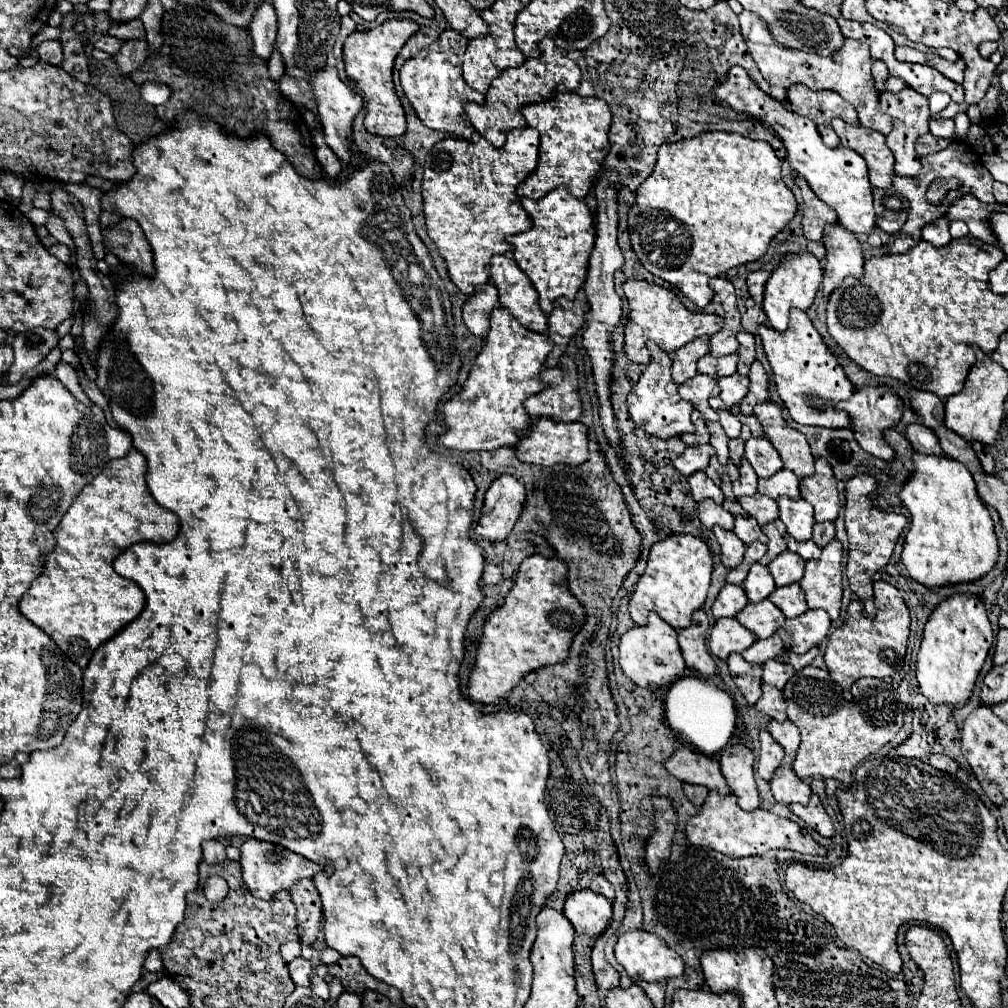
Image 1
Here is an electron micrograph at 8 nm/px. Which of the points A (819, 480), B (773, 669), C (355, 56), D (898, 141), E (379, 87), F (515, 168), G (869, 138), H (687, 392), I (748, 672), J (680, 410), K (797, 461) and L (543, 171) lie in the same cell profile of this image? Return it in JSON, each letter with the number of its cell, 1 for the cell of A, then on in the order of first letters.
{"A":1,"B":2,"C":3,"D":4,"E":3,"F":5,"G":6,"H":7,"I":8,"J":9,"K":10,"L":11}

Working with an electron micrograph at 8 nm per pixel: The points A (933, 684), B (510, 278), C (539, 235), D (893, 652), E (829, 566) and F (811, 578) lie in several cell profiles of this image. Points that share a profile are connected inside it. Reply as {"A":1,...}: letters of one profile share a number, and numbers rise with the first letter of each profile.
{"A":1,"B":2,"C":3,"D":4,"E":5,"F":5}

